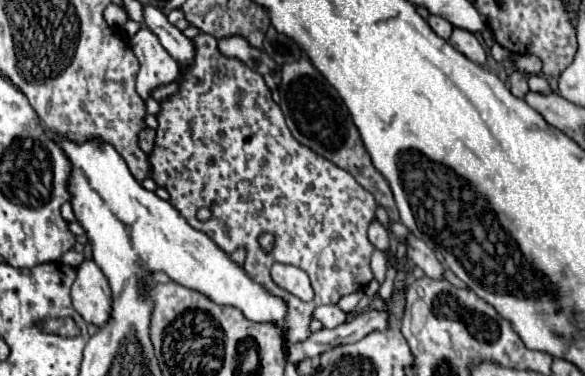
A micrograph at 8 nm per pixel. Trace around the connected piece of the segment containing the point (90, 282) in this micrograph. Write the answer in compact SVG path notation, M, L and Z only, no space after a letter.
M84 259L76 267L72 305L86 323L94 323L98 327L106 323L106 311L110 311L110 287L106 287L106 277L98 271L98 265L92 259Z

